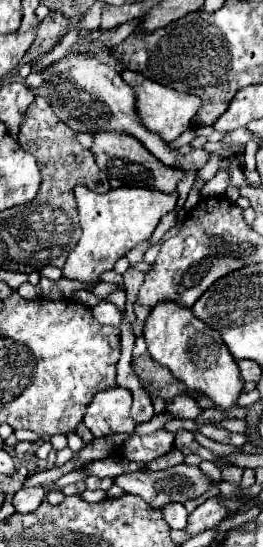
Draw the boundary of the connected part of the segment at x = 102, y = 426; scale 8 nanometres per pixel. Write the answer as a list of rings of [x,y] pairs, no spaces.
[[[121,386],[109,388],[95,396],[93,404],[87,408],[83,422],[93,432],[95,438],[123,432],[133,434],[135,420],[131,418],[129,408],[131,408],[131,392]]]

